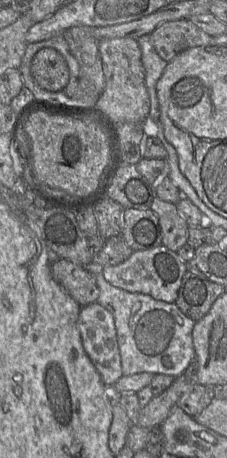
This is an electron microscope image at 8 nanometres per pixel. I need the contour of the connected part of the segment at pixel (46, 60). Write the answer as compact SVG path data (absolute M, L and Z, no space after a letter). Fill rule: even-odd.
M51 47L42 48L34 55L31 74L38 86L49 92L63 91L70 80L65 58Z

